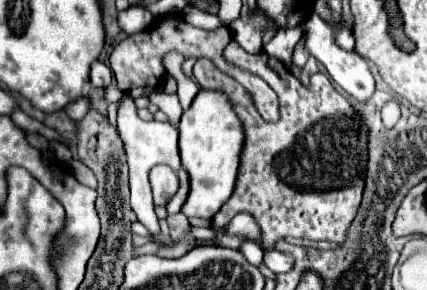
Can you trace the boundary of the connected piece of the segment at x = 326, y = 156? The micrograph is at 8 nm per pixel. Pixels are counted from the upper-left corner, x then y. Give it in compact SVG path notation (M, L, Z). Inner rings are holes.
M230 42L224 50L224 58L240 70L258 74L272 86L280 98L280 120L266 122L254 108L248 92L230 76L222 74L210 60L198 60L194 64L194 78L202 88L220 90L228 96L244 128L244 148L240 154L236 188L210 220L216 238L206 242L194 240L192 244L196 248L214 244L240 250L246 238L222 232L238 212L248 212L258 222L260 238L254 242L264 250L274 250L280 238L308 238L342 244L362 200L368 142L366 126L354 114L346 98L338 94L320 72L310 78L310 86L306 88L290 74L286 64L266 52L252 56L236 42Z

